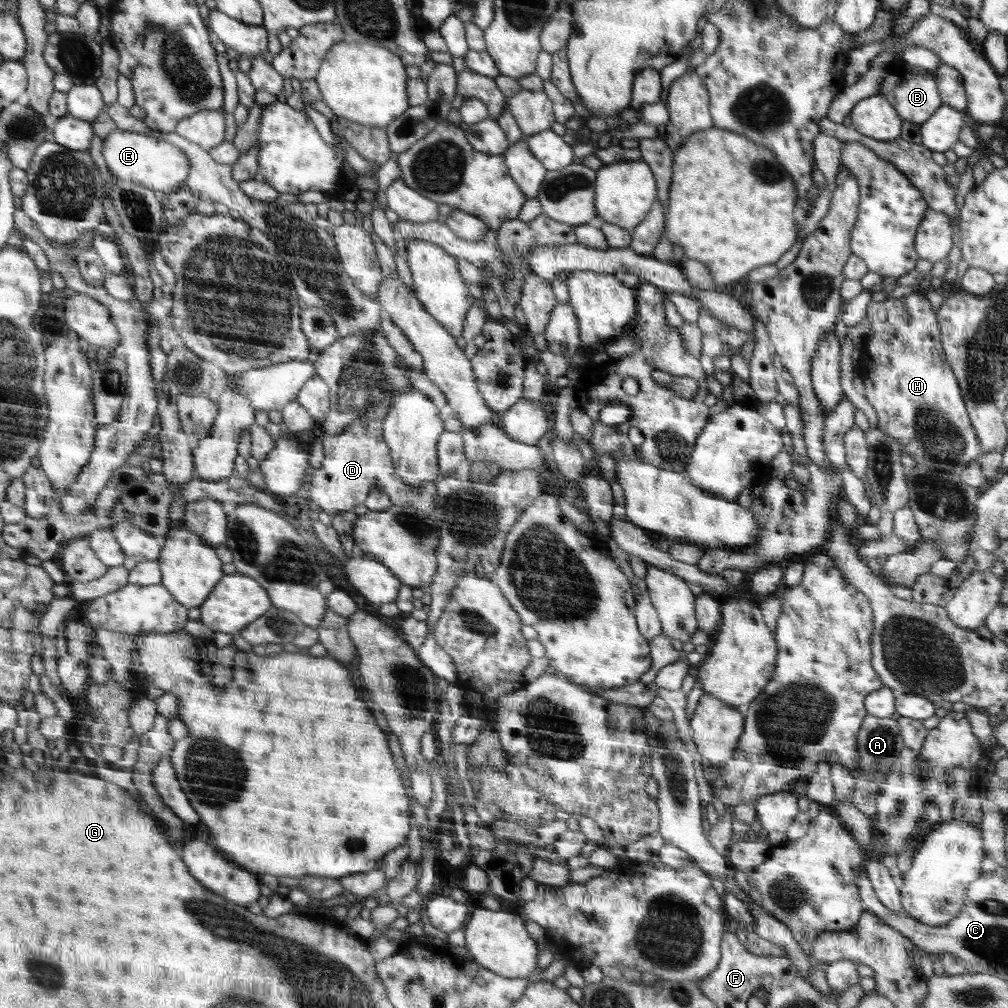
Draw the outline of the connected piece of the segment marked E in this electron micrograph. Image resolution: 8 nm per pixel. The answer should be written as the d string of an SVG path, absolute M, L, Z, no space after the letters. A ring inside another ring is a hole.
M115 129L103 139L103 142L102 156L115 180L126 180L150 190L172 192L187 182L190 175L191 161L187 153L176 145L158 140L147 133Z

